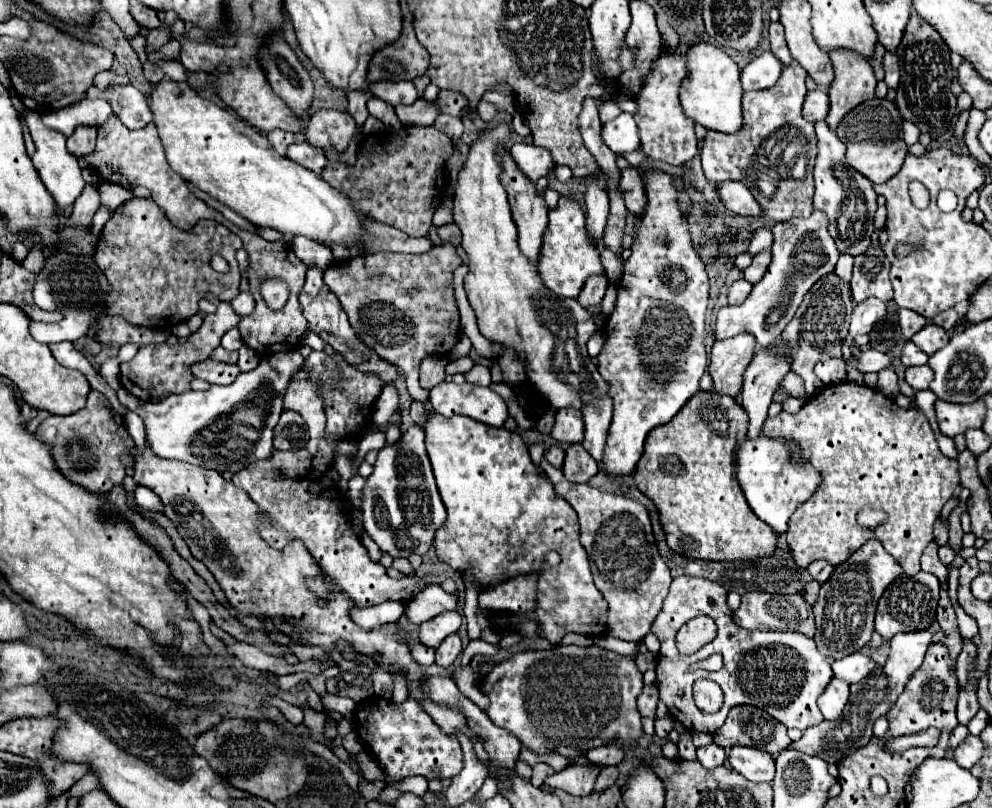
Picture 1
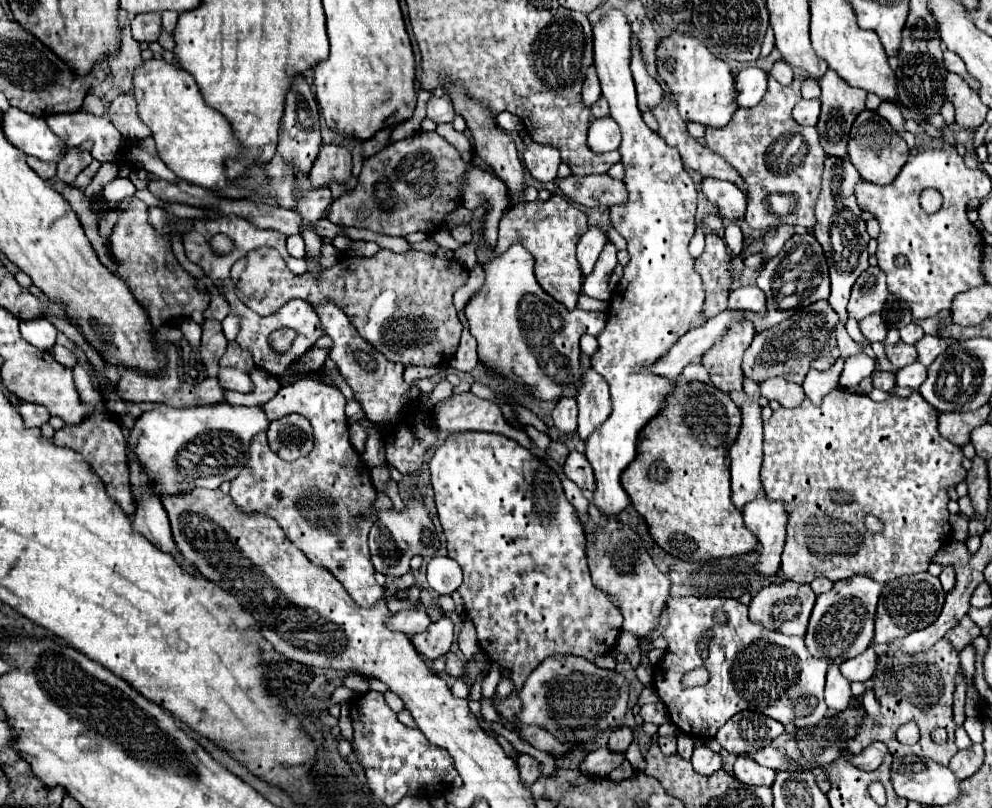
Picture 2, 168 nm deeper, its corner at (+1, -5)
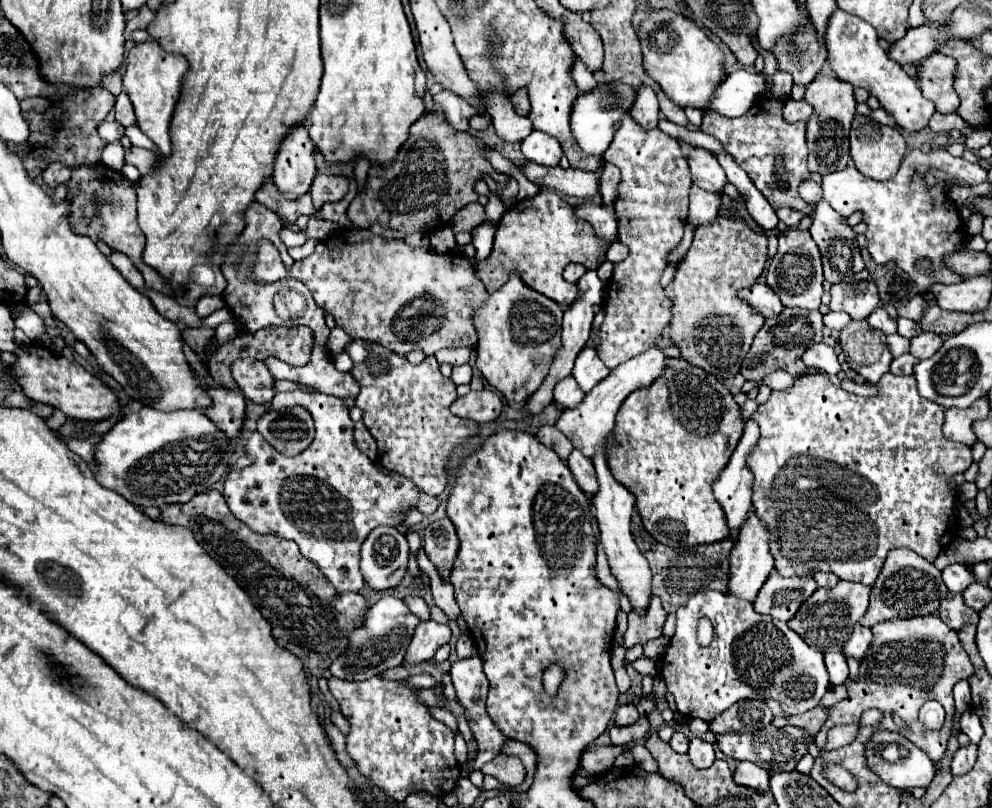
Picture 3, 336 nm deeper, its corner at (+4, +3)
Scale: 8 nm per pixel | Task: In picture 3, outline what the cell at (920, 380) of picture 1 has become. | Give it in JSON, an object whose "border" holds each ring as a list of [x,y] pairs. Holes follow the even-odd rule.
{"border":[[[910,353],[902,355],[902,357],[896,357],[892,363],[890,363],[890,373],[894,375],[912,375],[912,367],[918,363],[918,359]]]}

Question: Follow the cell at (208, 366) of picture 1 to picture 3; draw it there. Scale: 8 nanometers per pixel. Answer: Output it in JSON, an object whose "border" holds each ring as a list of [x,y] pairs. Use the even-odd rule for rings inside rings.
{"border":[[[238,359],[232,365],[232,375],[242,393],[246,395],[246,399],[254,403],[270,403],[270,399],[276,395],[276,379],[270,375],[268,367],[262,361]]]}

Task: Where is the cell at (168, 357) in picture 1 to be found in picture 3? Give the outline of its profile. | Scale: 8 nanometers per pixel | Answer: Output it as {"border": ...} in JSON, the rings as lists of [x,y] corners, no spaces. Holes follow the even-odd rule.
{"border":[[[206,387],[206,389],[212,395],[214,405],[204,409],[204,413],[208,415],[208,419],[214,419],[214,423],[218,423],[218,429],[224,431],[230,441],[236,441],[240,437],[246,417],[246,399],[226,387]]]}

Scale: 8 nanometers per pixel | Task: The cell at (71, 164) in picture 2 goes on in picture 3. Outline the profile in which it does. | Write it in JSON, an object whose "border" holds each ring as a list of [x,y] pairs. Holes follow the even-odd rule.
{"border":[[[50,163],[44,173],[42,173],[42,179],[44,183],[50,187],[50,189],[56,189],[60,183],[66,183],[70,179],[70,167],[62,165],[62,163]]]}

